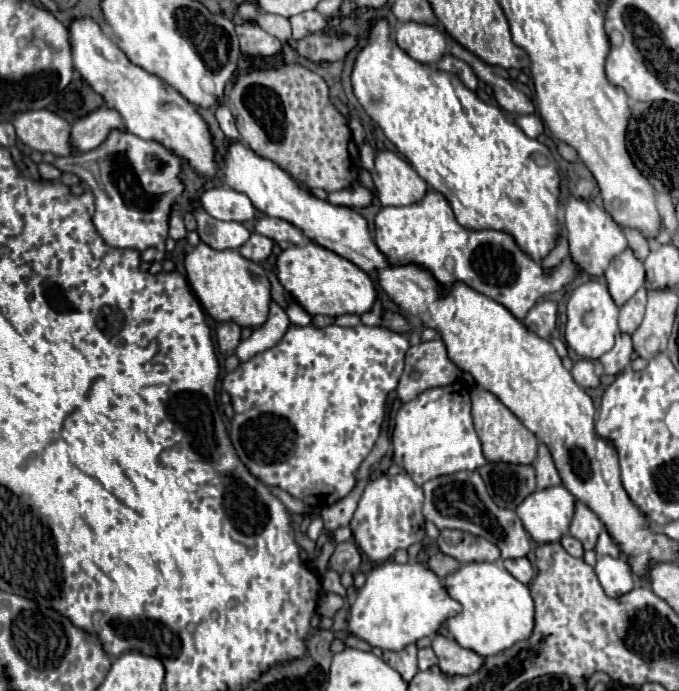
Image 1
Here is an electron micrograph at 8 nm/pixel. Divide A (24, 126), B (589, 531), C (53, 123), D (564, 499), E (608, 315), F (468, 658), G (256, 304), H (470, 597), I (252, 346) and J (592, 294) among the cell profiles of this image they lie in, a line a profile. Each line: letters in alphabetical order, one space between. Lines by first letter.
A C
B
D
E J
F
G
H
I

